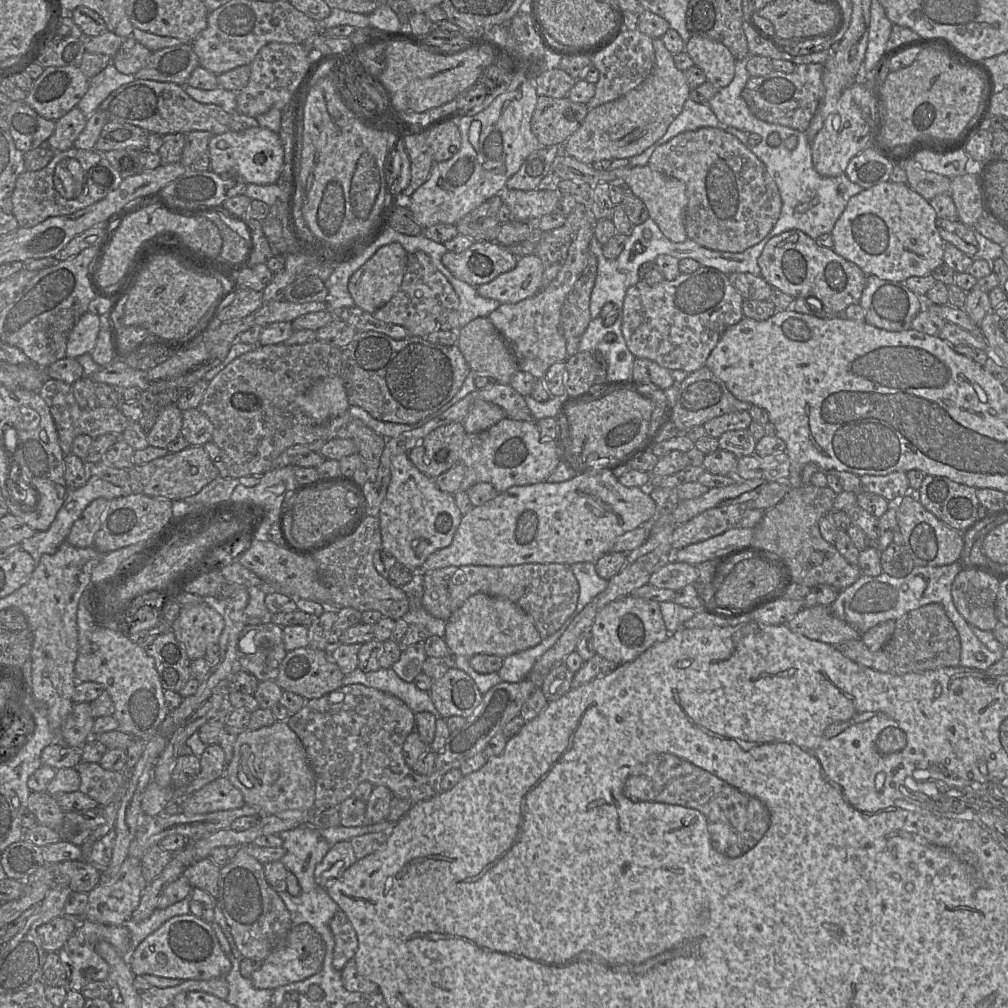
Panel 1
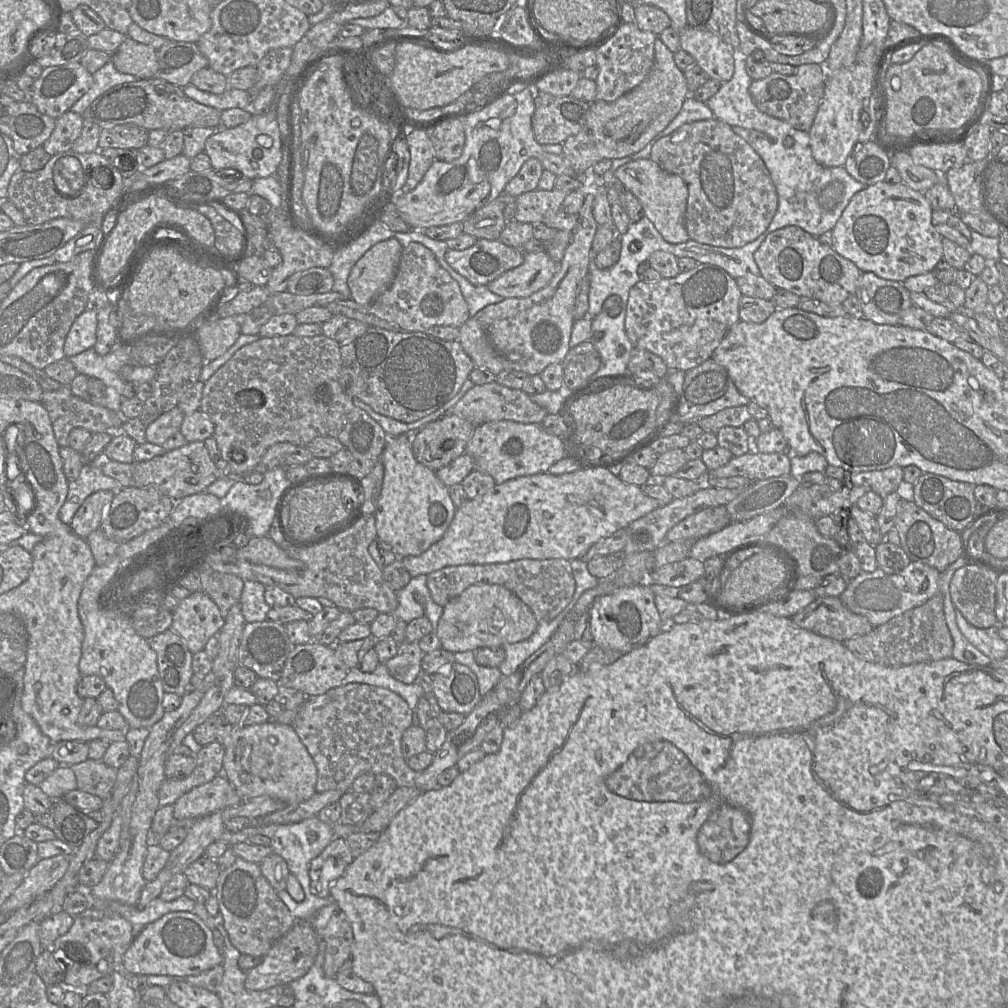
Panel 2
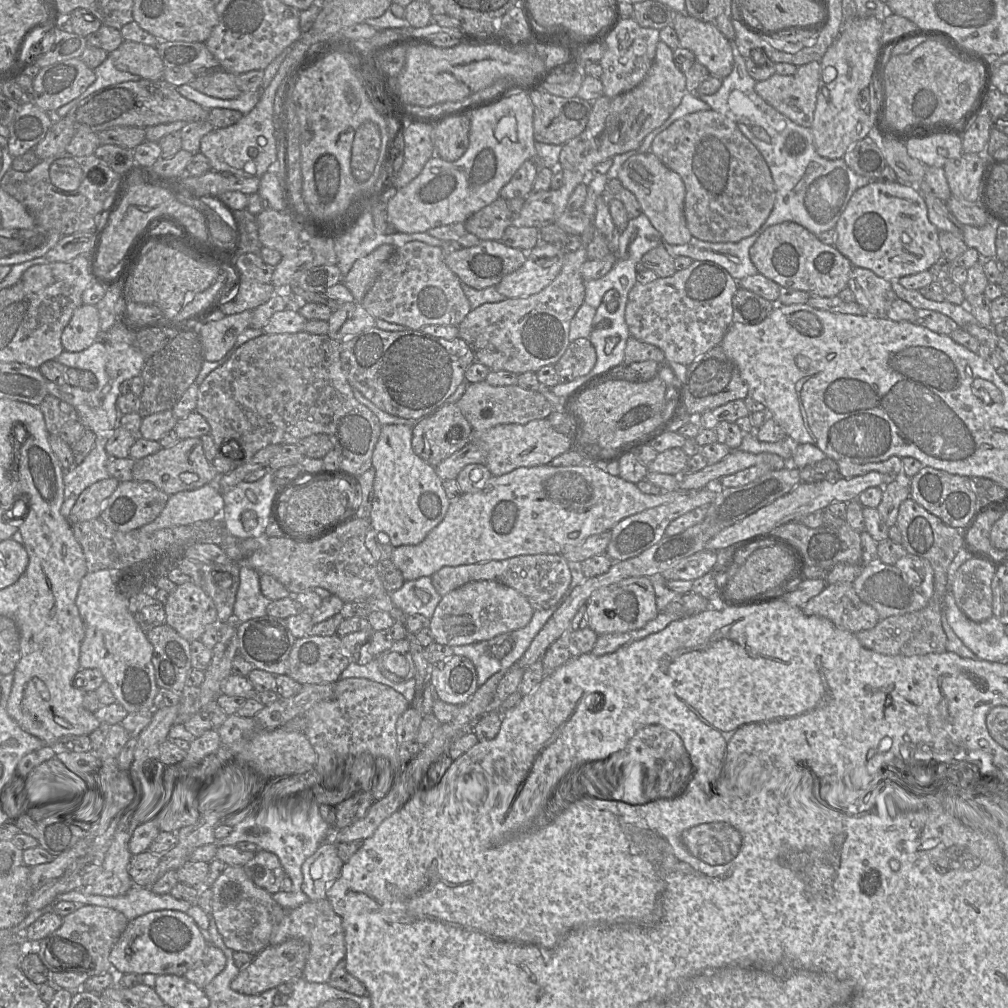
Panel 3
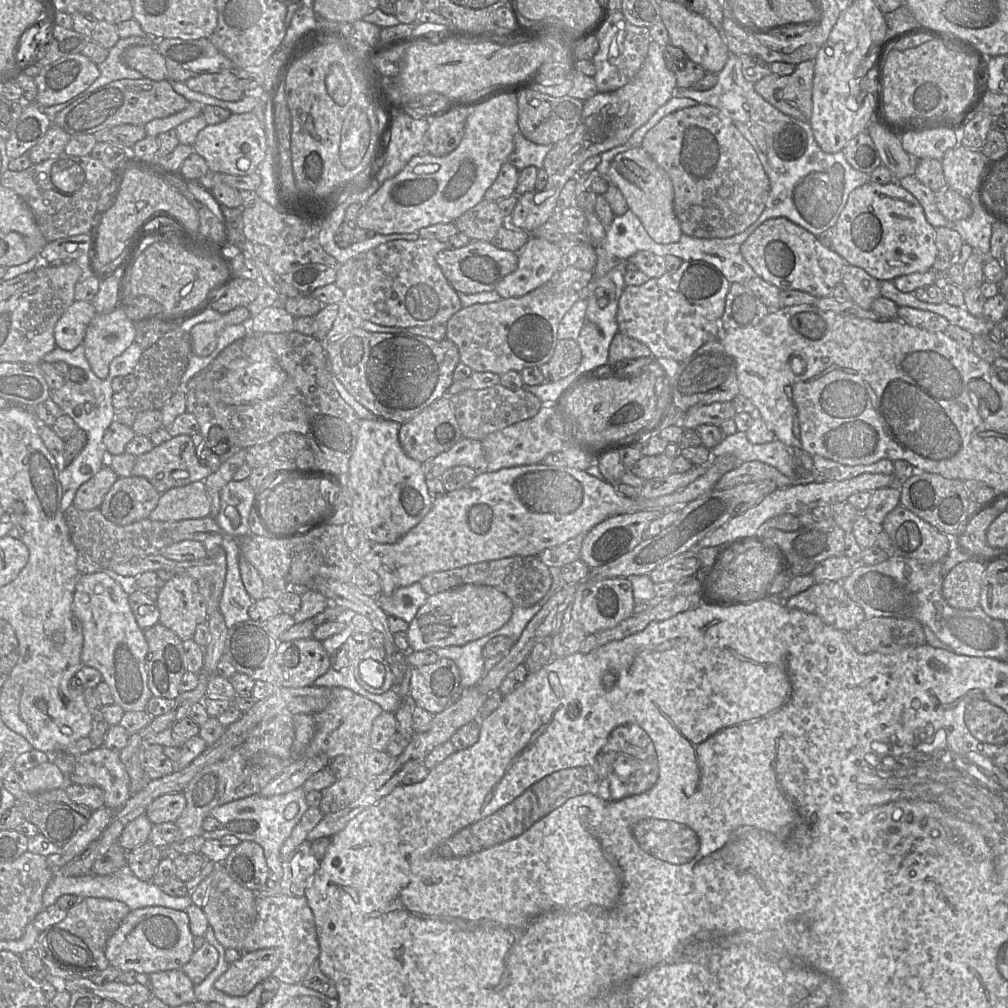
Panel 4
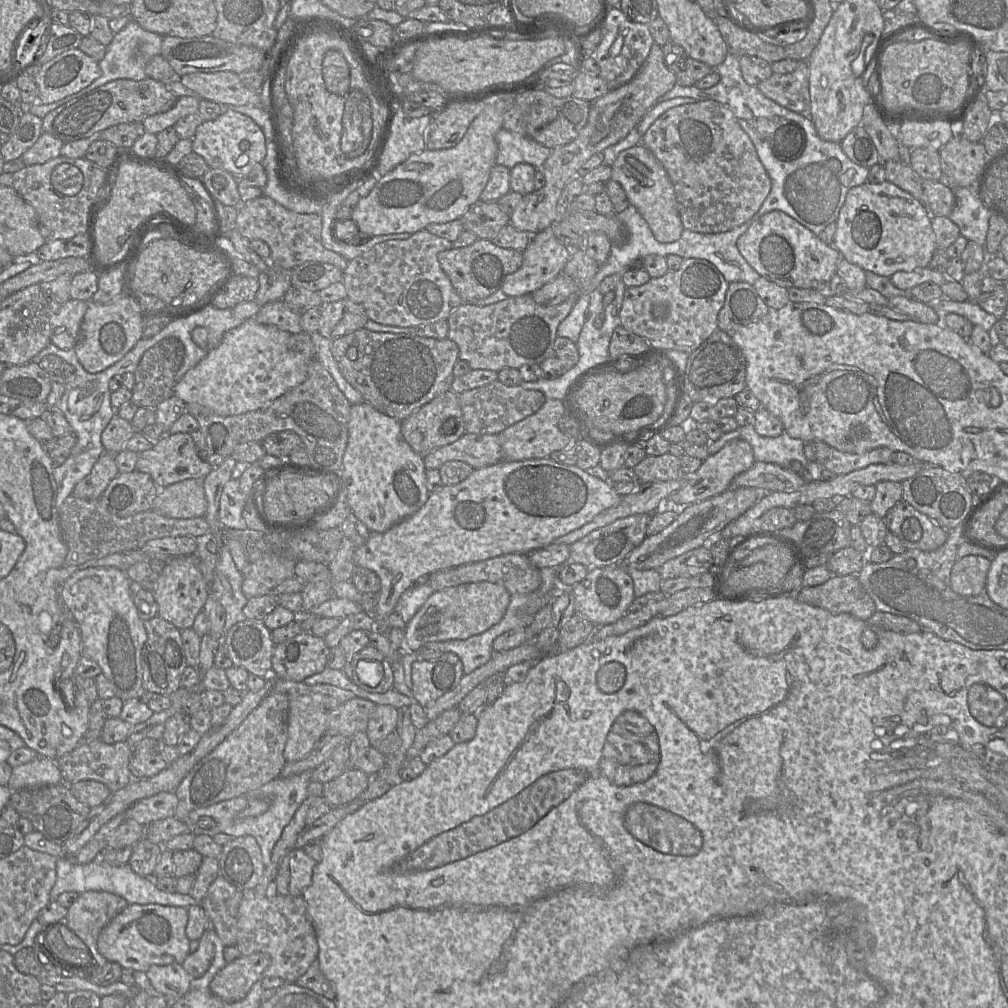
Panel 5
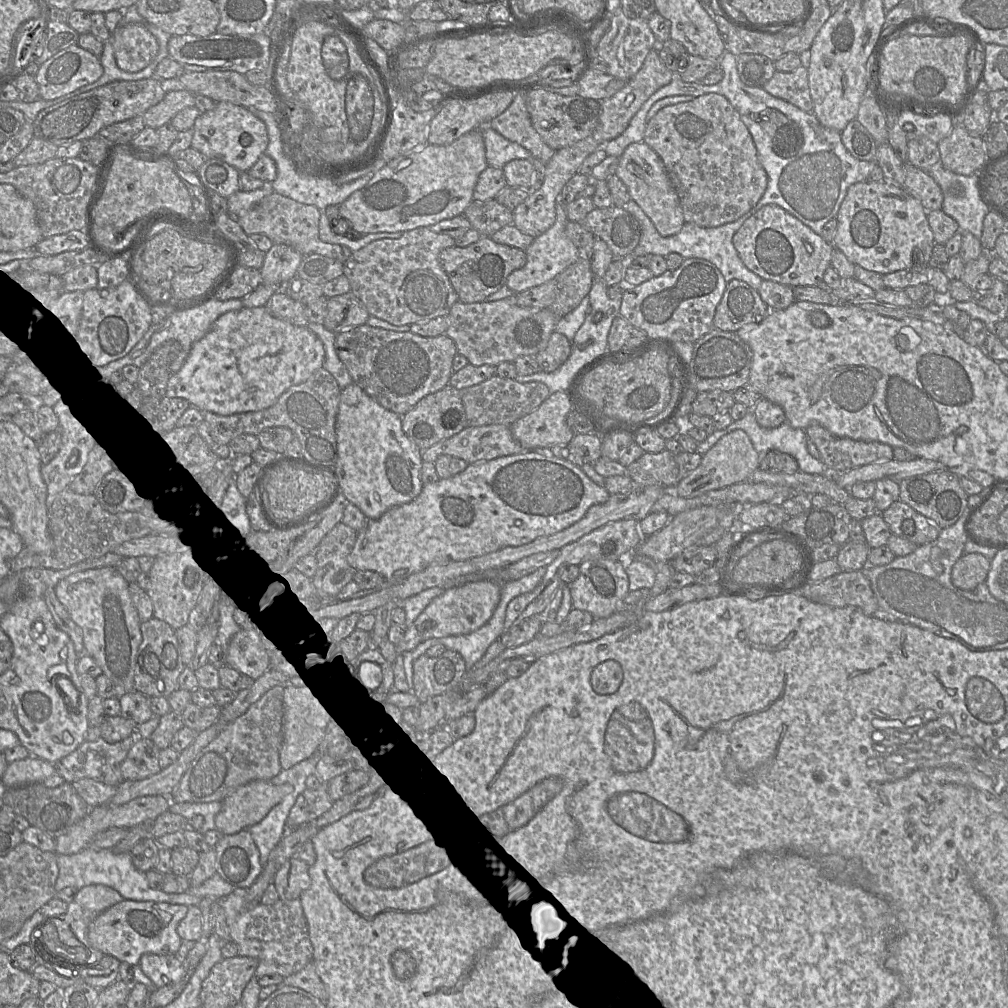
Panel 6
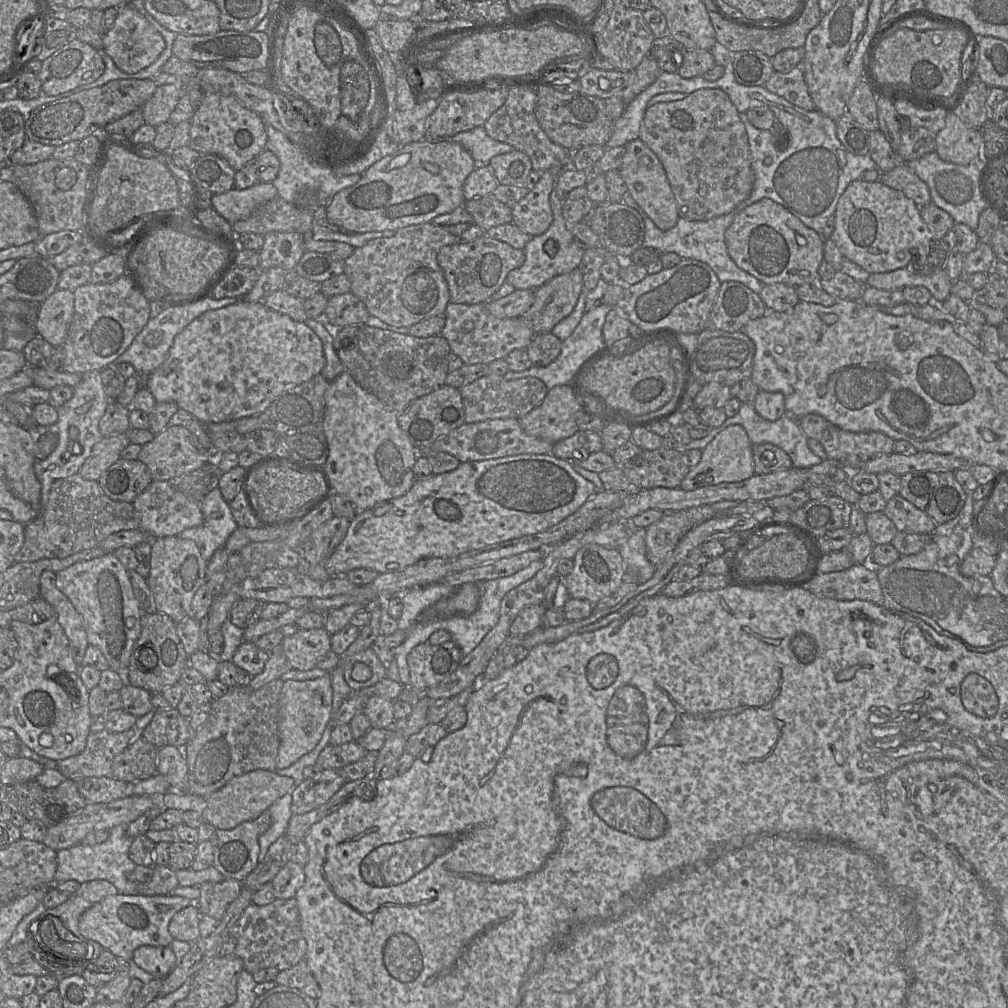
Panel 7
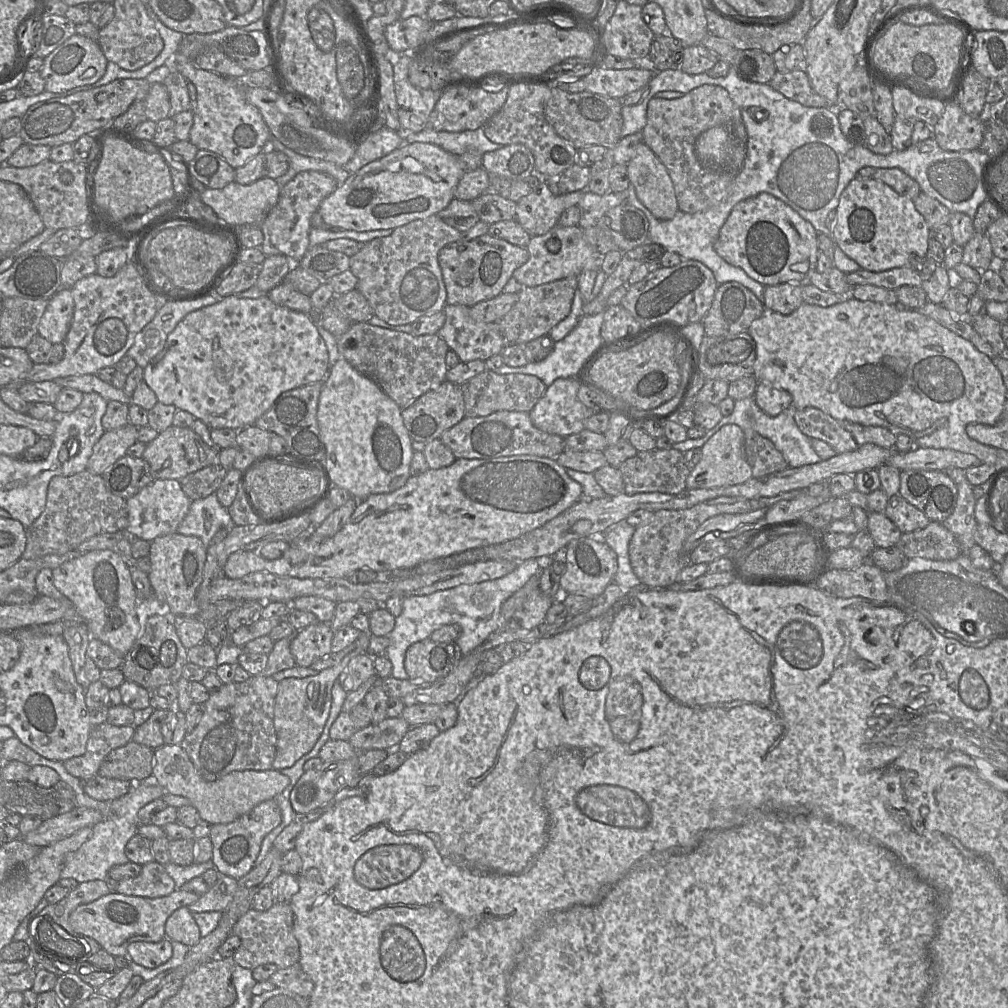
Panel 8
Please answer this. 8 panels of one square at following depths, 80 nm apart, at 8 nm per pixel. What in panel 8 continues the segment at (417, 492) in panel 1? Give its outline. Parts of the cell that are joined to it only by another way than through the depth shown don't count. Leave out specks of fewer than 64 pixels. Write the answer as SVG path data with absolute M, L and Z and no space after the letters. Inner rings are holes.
M344 358L330 366L320 392L316 416L321 440L325 446L323 464L333 485L347 490L359 501L373 494L393 492L405 485L410 477L413 450L401 410L376 383L360 374Z

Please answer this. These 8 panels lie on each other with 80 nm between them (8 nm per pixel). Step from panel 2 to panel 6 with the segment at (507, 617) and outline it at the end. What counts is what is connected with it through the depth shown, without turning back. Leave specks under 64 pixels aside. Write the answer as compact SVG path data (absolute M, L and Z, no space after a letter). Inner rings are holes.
M489 579L446 589L428 604L411 625L406 627L402 640L395 646L397 652L410 651L430 638L464 635L479 629L492 617L499 604L500 595L501 584Z

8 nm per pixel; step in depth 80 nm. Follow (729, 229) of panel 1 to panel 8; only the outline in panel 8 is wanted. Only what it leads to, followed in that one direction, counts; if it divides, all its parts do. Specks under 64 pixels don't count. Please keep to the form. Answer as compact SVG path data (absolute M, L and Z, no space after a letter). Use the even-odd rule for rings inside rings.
M702 85L684 94L679 99L663 99L653 97L648 102L647 122L643 128L643 142L654 152L666 167L673 183L675 196L680 211L694 214L705 211L718 205L727 197L732 188L732 183L739 172L726 167L707 168L698 160L695 152L697 138L706 130L715 126L725 126L735 138L747 142L747 132L742 121L741 110L733 102L727 90L717 85Z

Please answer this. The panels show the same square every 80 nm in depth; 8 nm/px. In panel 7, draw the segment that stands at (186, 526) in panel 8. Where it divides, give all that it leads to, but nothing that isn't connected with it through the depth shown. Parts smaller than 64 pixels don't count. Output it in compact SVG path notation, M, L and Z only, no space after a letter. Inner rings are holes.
M218 487L206 495L199 506L204 518L203 524L186 529L176 536L194 541L208 562L214 552L225 545L238 524Z

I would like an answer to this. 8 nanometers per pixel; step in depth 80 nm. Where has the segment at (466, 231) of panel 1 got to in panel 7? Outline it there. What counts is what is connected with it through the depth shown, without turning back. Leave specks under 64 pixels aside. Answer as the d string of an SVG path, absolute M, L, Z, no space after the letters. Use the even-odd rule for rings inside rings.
M492 194L465 202L465 208L474 224L484 231L501 224L512 223L512 208Z

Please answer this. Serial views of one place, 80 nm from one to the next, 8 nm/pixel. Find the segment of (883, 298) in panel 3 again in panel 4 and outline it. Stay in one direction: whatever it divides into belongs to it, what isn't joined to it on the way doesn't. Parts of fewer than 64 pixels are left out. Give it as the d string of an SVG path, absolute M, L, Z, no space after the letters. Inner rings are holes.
M846 264L842 269L841 282L851 300L863 309L871 309L874 300L881 296L880 281L860 267Z

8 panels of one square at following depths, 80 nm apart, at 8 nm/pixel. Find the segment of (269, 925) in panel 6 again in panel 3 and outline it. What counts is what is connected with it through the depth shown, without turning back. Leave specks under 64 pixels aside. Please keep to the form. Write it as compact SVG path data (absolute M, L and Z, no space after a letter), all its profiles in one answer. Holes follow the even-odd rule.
M328 898L309 900L298 908L286 910L283 920L270 939L270 945L278 945L293 938L302 939L310 946L302 977L309 982L328 982L337 964L346 956L342 919L334 911Z

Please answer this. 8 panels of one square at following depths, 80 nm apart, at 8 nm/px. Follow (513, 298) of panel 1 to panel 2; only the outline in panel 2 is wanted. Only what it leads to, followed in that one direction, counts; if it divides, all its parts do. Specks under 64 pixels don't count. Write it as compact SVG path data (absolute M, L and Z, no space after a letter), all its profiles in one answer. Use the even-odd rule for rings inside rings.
M545 251L524 253L523 262L491 281L487 287L503 298L524 298L545 287L558 270Z

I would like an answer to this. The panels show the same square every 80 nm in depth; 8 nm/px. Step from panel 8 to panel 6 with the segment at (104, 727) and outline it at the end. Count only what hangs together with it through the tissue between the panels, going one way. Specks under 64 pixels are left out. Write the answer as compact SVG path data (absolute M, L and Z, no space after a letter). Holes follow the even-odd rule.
M135 733L116 743L108 743L102 737L94 741L85 740L75 751L54 763L57 773L69 783L82 778L90 778L118 787L124 781L121 773L121 765L137 738L138 736Z

